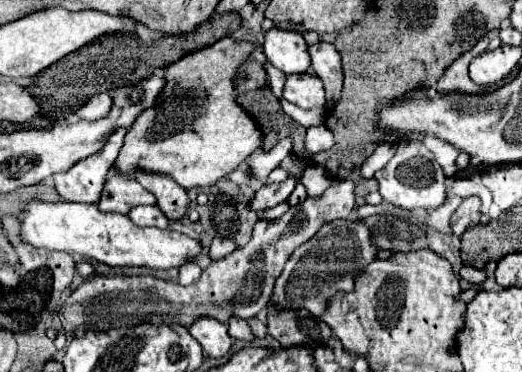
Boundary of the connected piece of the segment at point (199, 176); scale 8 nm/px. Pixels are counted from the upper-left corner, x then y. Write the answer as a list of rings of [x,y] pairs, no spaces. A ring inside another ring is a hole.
[[[225,36],[207,48],[195,50],[185,58],[165,66],[163,68],[165,86],[157,96],[157,102],[149,110],[143,110],[133,122],[131,130],[125,134],[125,144],[119,152],[115,166],[127,176],[133,176],[135,168],[143,168],[147,172],[161,172],[171,176],[183,188],[211,186],[217,180],[221,180],[225,174],[233,172],[247,156],[251,156],[257,148],[263,146],[263,134],[259,132],[261,128],[257,126],[257,122],[253,122],[253,118],[249,118],[249,114],[245,114],[245,110],[241,110],[241,106],[237,106],[237,78],[241,78],[243,68],[253,52],[255,52],[253,42]],[[189,70],[201,72],[199,88],[177,90],[177,82],[183,80]]]

